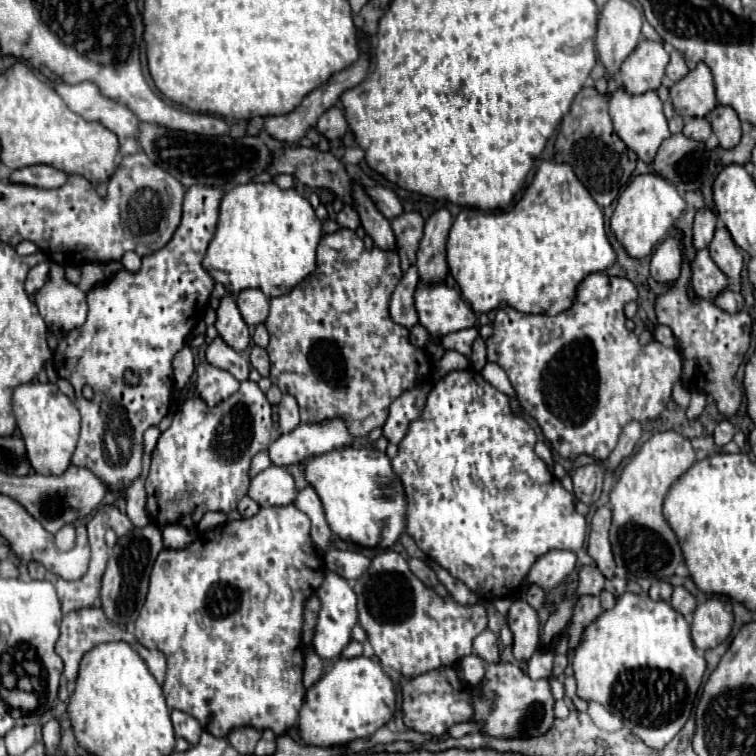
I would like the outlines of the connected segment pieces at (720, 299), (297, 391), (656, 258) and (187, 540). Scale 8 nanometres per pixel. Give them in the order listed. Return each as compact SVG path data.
M725 289L715 298L714 303L719 308L734 313L744 308L745 301L740 292Z
M341 228L339 232L335 232L335 234L325 234L325 236L321 238L321 242L319 242L319 246L317 246L317 268L315 268L303 282L299 282L293 290L289 290L287 294L281 294L281 296L271 298L271 312L269 312L267 320L265 320L265 326L267 326L269 336L271 336L271 342L269 342L269 346L267 346L267 354L269 354L269 360L271 360L271 374L269 374L269 378L271 378L271 382L273 382L283 394L295 396L295 400L299 402L301 422L303 422L303 424L321 422L321 420L325 420L325 418L341 416L341 418L347 422L347 428L349 428L349 432L351 432L355 438L367 436L373 428L385 424L391 402L393 402L397 396L401 396L405 390L415 388L419 374L425 376L425 374L429 372L431 362L427 362L425 352L421 352L419 348L415 348L413 344L409 344L409 330L403 328L403 326L397 326L395 322L391 322L389 312L387 312L389 296L391 296L391 292L395 290L399 278L401 278L401 268L399 268L399 256L397 256L397 252L385 252L385 250L379 250L379 248L373 248L373 250L369 252L369 250L365 250L363 240L361 240L353 230Z
M667 236L653 252L651 276L661 284L671 284L679 278L679 272L681 272L679 240L673 236Z
M165 526L163 528L165 548L183 548L183 546L191 544L193 538L195 536L191 536L185 526Z

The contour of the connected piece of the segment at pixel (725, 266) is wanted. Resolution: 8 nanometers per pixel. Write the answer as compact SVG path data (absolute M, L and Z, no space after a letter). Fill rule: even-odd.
M725 228L715 230L715 238L709 244L709 252L713 262L719 266L719 270L723 270L727 278L737 280L741 276L744 266L743 256Z

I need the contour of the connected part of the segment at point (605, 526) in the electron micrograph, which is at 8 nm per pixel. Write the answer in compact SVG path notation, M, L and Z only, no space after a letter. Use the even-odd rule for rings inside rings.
M609 506L597 508L597 512L591 520L587 550L589 550L589 556L595 560L597 568L603 572L605 578L615 576L615 560L613 560L613 552L611 552L611 544L609 544L609 528L611 528Z

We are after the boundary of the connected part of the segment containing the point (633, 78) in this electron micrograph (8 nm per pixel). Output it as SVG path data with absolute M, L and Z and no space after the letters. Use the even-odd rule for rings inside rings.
M643 40L621 66L621 80L625 92L631 96L639 96L647 90L657 90L663 82L667 64L669 54L665 52L663 44Z

